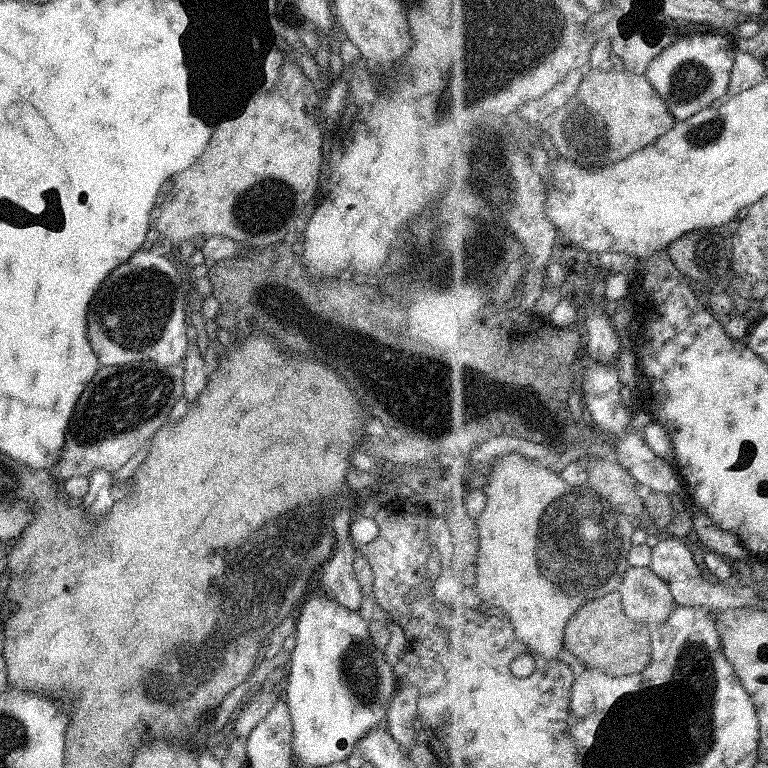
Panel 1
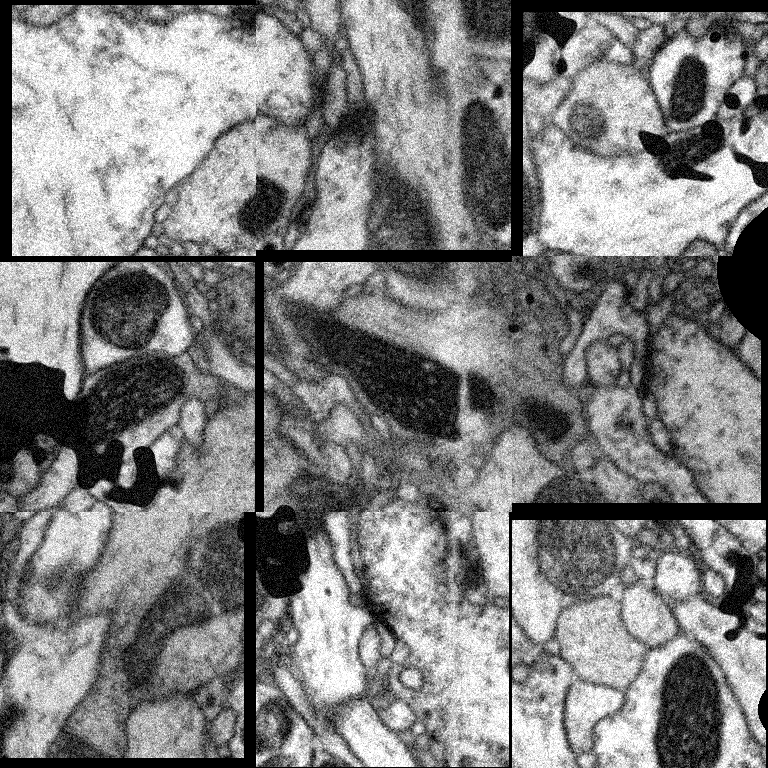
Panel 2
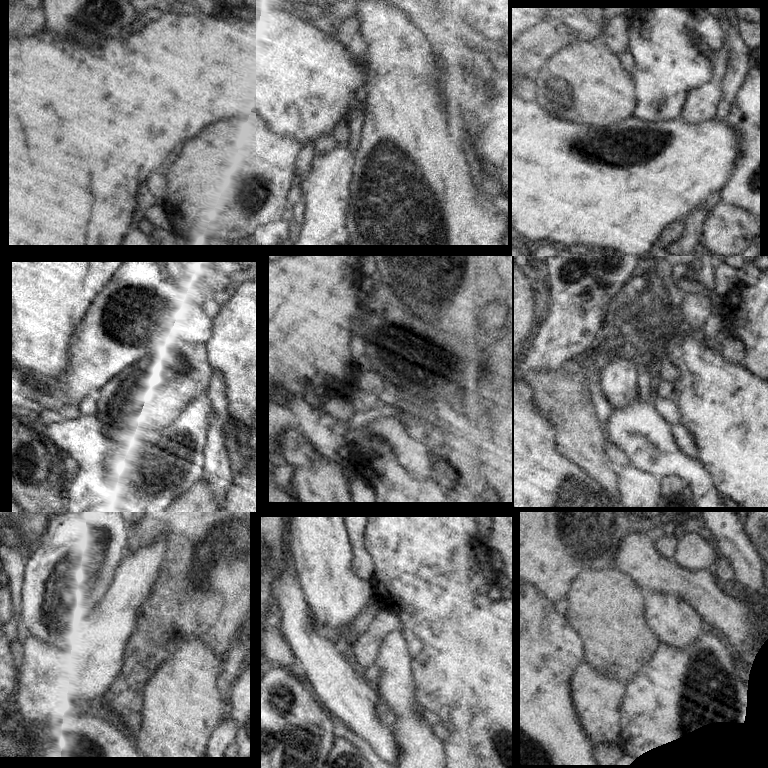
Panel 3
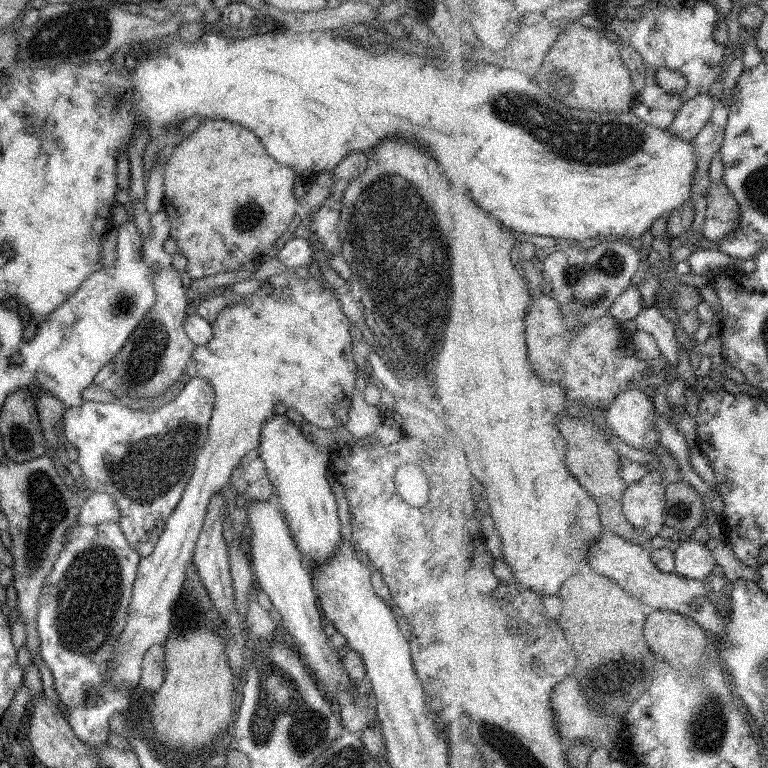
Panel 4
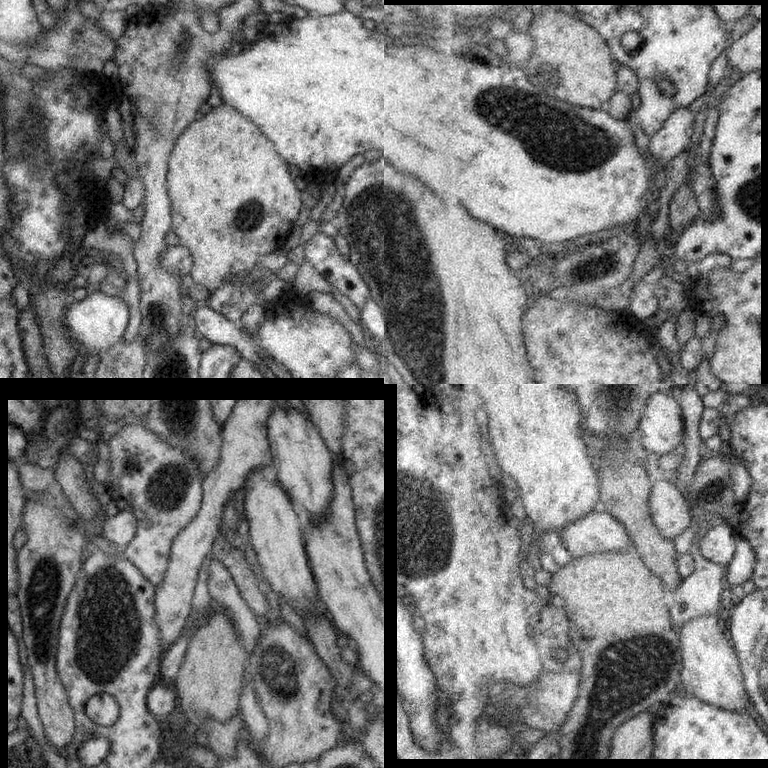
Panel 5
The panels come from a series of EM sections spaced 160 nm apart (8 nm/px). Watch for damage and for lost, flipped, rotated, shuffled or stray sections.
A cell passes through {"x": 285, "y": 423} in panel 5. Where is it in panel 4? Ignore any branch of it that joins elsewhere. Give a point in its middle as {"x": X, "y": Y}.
{"x": 297, "y": 472}

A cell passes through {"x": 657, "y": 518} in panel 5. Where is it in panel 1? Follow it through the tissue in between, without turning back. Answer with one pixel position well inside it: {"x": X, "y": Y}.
{"x": 618, "y": 485}

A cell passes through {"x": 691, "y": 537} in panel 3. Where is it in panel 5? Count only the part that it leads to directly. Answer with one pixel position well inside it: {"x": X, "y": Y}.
{"x": 720, "y": 544}

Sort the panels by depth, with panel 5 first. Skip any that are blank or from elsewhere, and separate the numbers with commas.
5, 4, 3, 2, 1

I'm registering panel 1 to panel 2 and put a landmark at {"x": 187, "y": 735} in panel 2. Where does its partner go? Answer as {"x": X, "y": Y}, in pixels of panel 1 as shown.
{"x": 199, "y": 745}

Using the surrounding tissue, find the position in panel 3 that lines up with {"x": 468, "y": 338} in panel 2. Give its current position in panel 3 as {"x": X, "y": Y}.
{"x": 476, "y": 314}

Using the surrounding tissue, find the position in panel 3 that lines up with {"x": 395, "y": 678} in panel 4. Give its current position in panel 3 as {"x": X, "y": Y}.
{"x": 401, "y": 676}

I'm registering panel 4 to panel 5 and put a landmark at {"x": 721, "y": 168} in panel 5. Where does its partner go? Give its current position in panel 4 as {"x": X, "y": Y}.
{"x": 728, "y": 164}

